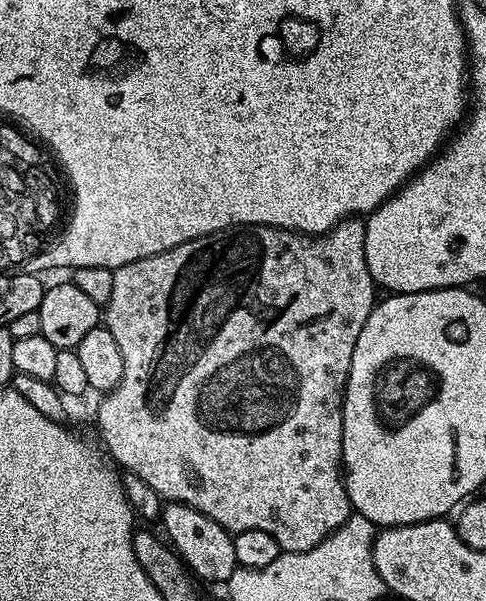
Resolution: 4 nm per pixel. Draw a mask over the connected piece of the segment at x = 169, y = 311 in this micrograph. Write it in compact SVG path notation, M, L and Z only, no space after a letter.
M349 217L341 221L337 227L331 227L325 235L303 235L301 231L287 231L281 227L267 227L266 225L250 225L249 227L229 227L226 231L219 231L206 237L198 237L194 241L186 241L174 249L166 249L157 255L127 263L114 270L114 290L110 293L110 301L103 308L103 326L114 333L114 341L118 341L118 349L122 352L122 381L113 391L107 392L104 399L96 407L96 427L100 430L100 439L108 450L107 458L117 468L134 473L154 489L160 498L168 503L181 503L198 509L198 513L206 513L210 521L218 521L230 533L245 531L246 529L262 529L262 533L270 533L274 541L278 541L281 552L305 551L314 549L328 535L333 535L341 525L353 514L352 503L348 500L348 490L344 488L344 473L342 470L342 437L344 436L344 391L348 388L350 365L354 361L354 345L358 345L358 333L362 333L362 325L366 325L366 317L370 317L373 307L378 302L378 288L370 277L370 269L366 265L366 245L364 244L365 220L360 217Z

